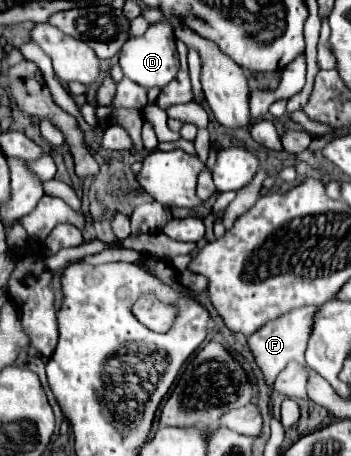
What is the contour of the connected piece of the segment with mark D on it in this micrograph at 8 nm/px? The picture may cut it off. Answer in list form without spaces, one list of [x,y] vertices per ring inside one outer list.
[[[152,24],[142,36],[130,38],[120,52],[120,68],[126,78],[144,88],[164,88],[166,84],[170,84],[170,80],[174,80],[174,76],[178,74],[178,52],[170,24]]]

